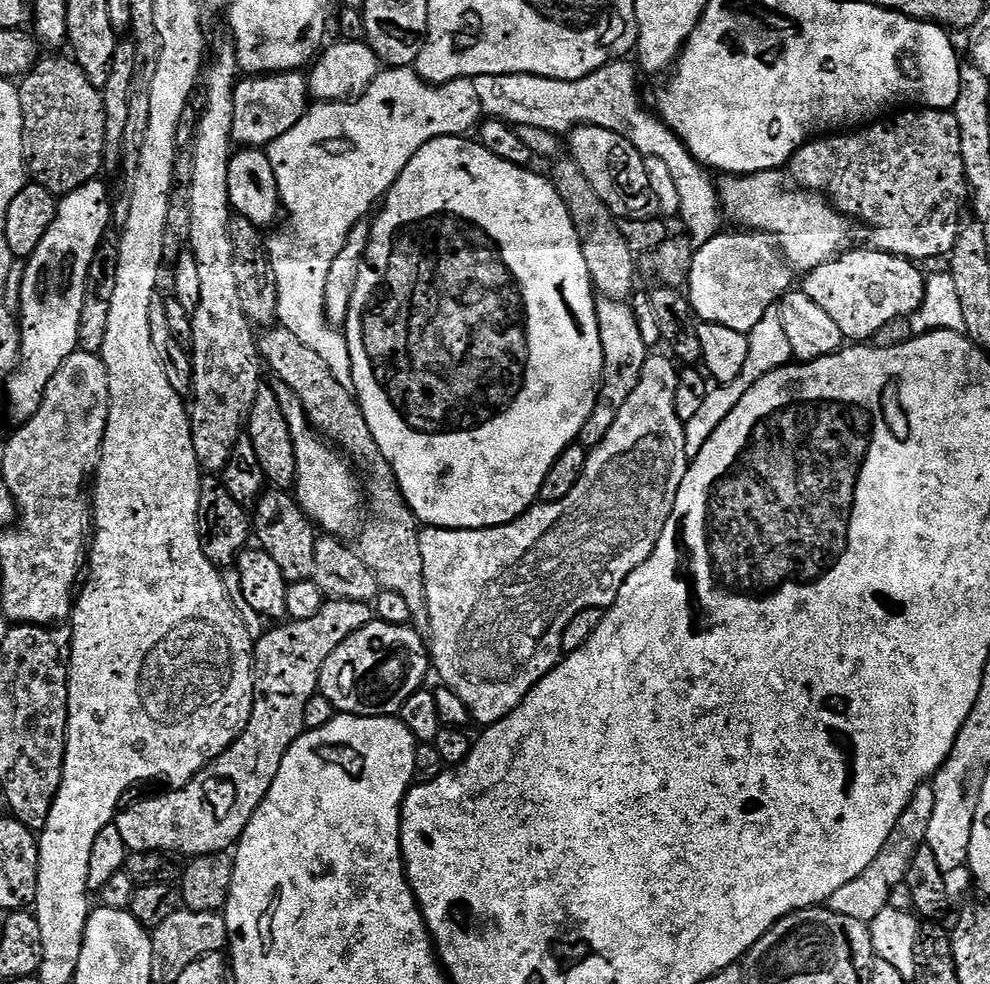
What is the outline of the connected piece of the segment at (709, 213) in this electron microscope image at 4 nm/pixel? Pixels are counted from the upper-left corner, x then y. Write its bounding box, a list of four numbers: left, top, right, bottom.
[472,58,718,249]

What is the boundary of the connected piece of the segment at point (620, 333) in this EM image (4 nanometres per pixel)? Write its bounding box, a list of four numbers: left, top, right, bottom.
[578,295,650,450]

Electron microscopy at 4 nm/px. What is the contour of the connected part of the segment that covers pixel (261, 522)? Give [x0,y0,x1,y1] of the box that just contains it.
[251,490,318,584]

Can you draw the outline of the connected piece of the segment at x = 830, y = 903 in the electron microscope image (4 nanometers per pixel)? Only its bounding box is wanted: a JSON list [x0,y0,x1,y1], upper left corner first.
[826,783,934,925]

